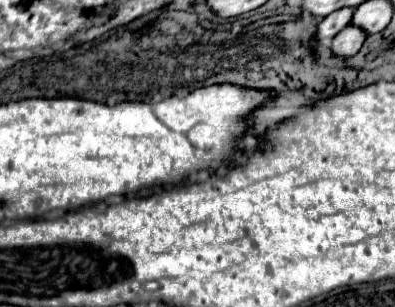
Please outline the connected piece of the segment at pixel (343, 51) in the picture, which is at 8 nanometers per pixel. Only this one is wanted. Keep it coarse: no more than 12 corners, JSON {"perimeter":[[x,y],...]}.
{"perimeter":[[355,26],[333,38],[331,52],[337,58],[355,56],[365,42],[365,34]]}

